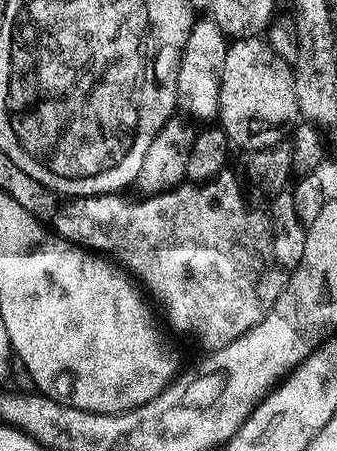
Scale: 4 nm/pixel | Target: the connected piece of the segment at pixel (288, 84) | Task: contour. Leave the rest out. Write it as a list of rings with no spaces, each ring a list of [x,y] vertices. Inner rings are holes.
[[[256,35],[234,39],[225,49],[219,75],[217,114],[230,145],[244,150],[273,148],[292,133],[299,120],[293,69],[290,61],[275,54],[268,39]]]

